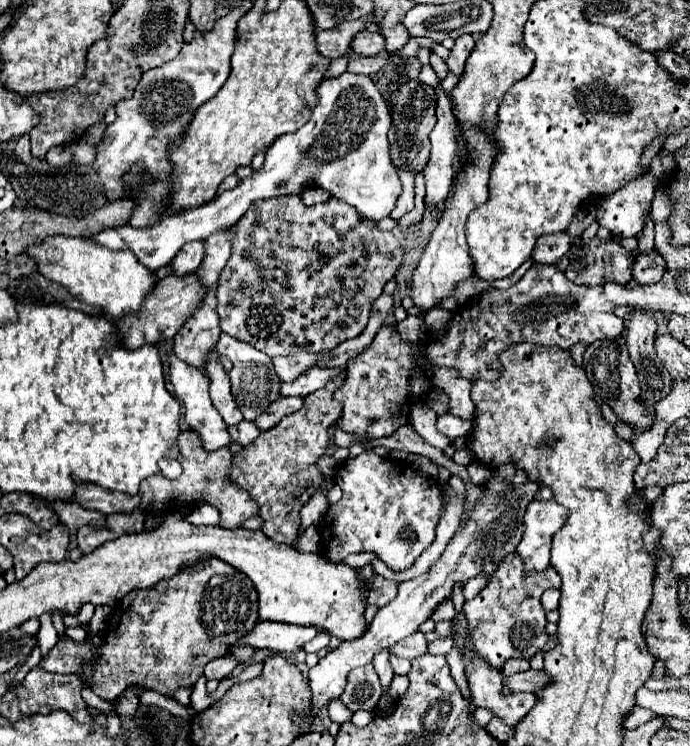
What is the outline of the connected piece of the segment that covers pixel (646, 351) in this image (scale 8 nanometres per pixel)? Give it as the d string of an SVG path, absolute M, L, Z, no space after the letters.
M633 309L627 321L627 349L629 357L635 363L639 383L643 387L643 399L647 403L657 403L671 391L671 375L655 353L655 337L657 337L657 321L651 313L641 309Z

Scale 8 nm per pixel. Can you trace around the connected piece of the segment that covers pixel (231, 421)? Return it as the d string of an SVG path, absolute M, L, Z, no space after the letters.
M213 351L209 357L207 357L207 367L205 367L211 375L211 401L213 401L213 407L221 413L223 421L231 427L231 425L237 425L243 415L241 411L237 409L235 401L233 401L233 395L231 395L231 385L229 385L229 379L227 379L227 373L219 361L219 355Z

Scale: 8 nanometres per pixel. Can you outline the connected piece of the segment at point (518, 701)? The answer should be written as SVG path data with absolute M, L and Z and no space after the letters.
M463 613L455 615L455 629L459 633L459 641L461 641L461 651L463 651L463 661L465 661L465 673L467 673L467 681L469 681L469 689L473 695L473 703L477 707L485 707L489 709L495 717L499 717L505 725L509 725L511 729L535 707L537 697L535 693L511 693L511 695L503 695L503 675L499 671L491 671L491 667L487 667L487 663L483 663L483 659L475 659L475 655L471 655L471 645L467 643L467 621L463 619Z

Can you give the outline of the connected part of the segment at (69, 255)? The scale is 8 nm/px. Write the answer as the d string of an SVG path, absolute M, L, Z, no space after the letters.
M51 235L39 245L31 245L25 255L29 255L37 271L55 283L61 283L75 299L89 305L99 305L111 317L121 317L121 313L137 311L139 303L153 291L155 275L147 271L131 251L111 251L85 237L65 237Z

